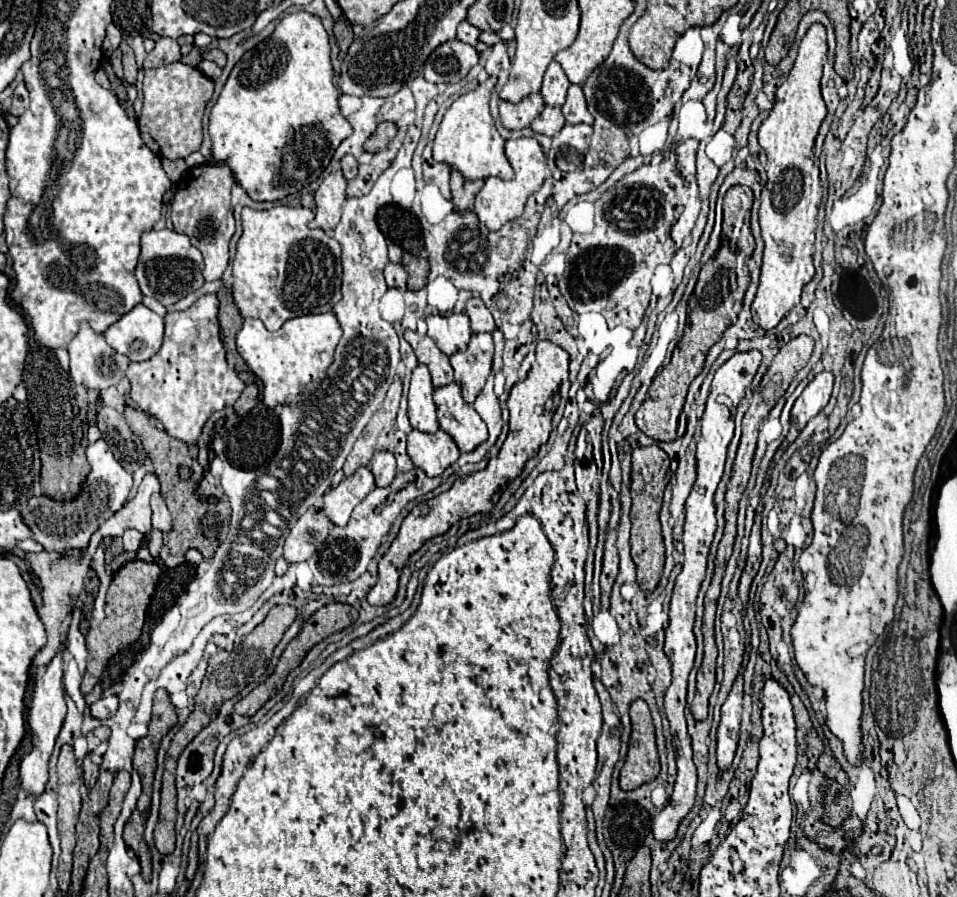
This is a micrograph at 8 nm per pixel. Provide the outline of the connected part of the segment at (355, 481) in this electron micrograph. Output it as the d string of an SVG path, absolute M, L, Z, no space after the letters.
M359 467L353 475L345 477L335 489L323 495L323 511L333 525L345 525L355 505L359 505L369 491L375 489L375 479L369 467Z

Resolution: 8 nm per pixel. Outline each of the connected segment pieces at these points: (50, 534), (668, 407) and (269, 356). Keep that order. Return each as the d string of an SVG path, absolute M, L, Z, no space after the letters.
M99 439L87 447L87 453L91 461L91 471L77 497L73 497L71 501L57 501L47 495L35 495L25 505L17 507L25 525L31 529L33 539L43 545L43 549L49 553L61 555L69 549L85 549L99 525L111 515L115 515L129 501L133 475L121 467L121 463L113 457L109 445Z
M749 221L743 223L743 231L737 237L737 241L731 241L735 237L729 237L721 243L717 255L713 255L699 273L699 281L695 285L693 295L689 297L689 315L687 315L687 329L677 343L671 363L661 369L661 373L655 375L647 397L639 411L635 413L637 427L655 441L675 441L682 437L686 431L687 417L683 412L685 397L691 381L701 373L707 351L721 339L723 331L737 321L737 315L743 307L743 295L749 287L749 269L747 263L751 259L751 253L755 249L753 235L747 229Z
M321 313L321 315L301 315L293 317L283 323L277 331L267 331L265 325L259 319L245 319L241 331L237 333L237 351L247 361L255 377L261 381L263 387L263 403L267 407L277 405L295 405L303 393L317 387L321 379L325 377L325 369L329 367L329 361L333 361L333 351L341 339L341 325L335 319L333 313Z

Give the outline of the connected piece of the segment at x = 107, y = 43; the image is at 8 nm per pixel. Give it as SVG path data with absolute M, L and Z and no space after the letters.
M109 25L109 27L107 27L107 37L105 37L105 41L103 41L103 51L105 51L105 55L111 55L111 53L119 47L119 43L121 43L121 33L119 33L119 29L117 29L115 25Z

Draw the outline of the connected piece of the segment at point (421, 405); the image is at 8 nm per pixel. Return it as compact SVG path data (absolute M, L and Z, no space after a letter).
M417 365L411 375L409 387L409 419L413 429L435 433L439 429L437 421L437 407L433 401L433 383L429 369L425 365Z

